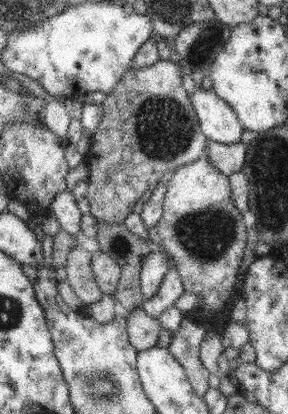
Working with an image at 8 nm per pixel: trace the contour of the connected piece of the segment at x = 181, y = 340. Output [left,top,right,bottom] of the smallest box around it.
[167,316,210,396]

